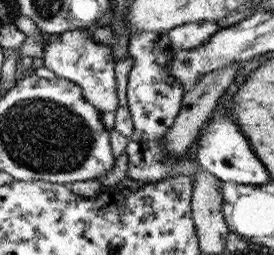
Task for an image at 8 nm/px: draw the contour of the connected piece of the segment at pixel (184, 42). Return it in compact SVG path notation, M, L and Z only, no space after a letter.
M216 20L184 23L167 31L172 47L179 49L194 49L211 38L220 27Z

